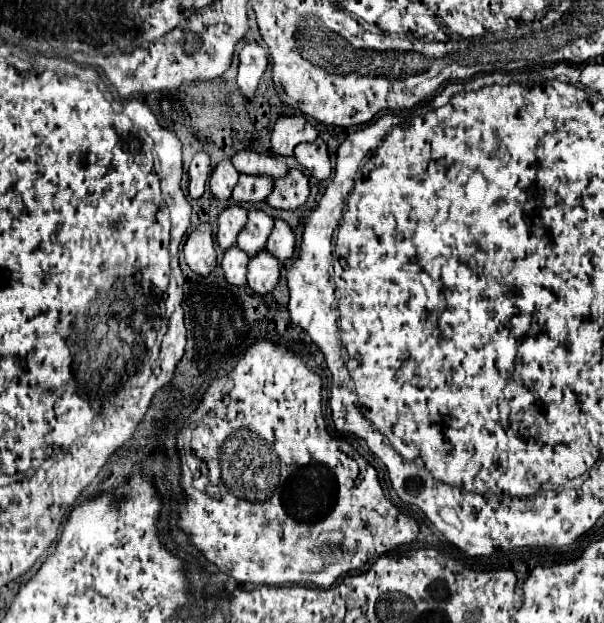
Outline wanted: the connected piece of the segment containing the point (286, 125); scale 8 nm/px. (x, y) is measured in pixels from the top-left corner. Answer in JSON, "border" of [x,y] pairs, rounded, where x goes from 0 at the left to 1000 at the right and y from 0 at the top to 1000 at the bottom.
{"border":[[[469,186],[459,193],[449,218],[452,218],[452,228],[449,228],[452,247],[478,254],[485,250],[485,241],[492,231],[525,225],[525,209],[498,186],[485,186],[485,189]]]}

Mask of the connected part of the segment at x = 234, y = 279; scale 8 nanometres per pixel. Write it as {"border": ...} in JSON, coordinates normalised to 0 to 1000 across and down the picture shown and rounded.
{"border":[[[382,395],[373,411],[369,411],[369,437],[373,437],[373,449],[382,456],[382,459],[392,459],[392,462],[402,462],[409,459],[409,424],[412,424],[412,414],[406,404],[399,404],[392,395]]]}

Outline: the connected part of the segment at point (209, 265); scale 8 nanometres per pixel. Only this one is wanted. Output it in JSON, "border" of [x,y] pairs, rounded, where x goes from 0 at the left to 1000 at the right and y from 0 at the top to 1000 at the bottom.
{"border":[[[329,360],[306,388],[306,421],[310,427],[329,440],[346,443],[359,427],[359,408],[353,395],[353,372],[349,360]]]}

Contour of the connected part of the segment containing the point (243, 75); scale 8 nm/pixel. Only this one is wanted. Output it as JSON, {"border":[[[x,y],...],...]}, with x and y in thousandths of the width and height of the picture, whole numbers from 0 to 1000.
{"border":[[[406,71],[406,77],[396,87],[396,119],[392,119],[392,135],[402,148],[406,157],[422,157],[429,128],[442,109],[442,90],[439,80],[429,71]]]}

